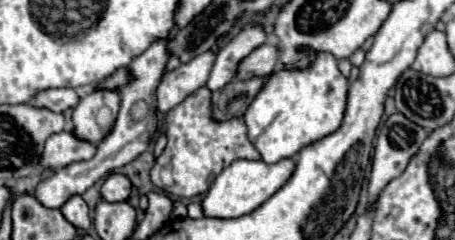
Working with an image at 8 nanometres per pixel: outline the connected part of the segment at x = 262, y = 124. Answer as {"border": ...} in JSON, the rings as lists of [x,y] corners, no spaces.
{"border":[[[318,52],[310,60],[310,66],[302,70],[288,70],[282,66],[266,78],[262,90],[244,112],[248,140],[268,164],[292,158],[300,148],[338,130],[346,110],[346,94],[348,80],[338,70],[336,58],[328,52]]]}

